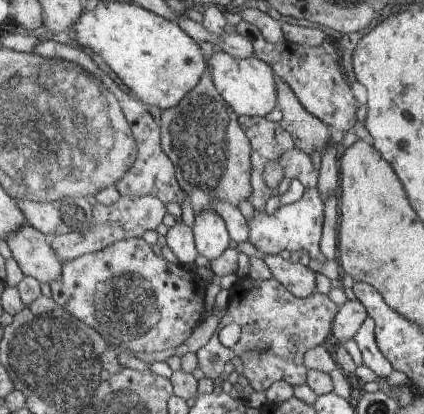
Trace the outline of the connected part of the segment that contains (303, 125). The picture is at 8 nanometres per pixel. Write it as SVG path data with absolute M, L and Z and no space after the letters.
M277 76L276 83L277 106L282 111L279 124L293 136L297 148L301 148L303 152L322 154L325 146L333 141L339 160L343 151L359 138L355 132L334 132L325 121L305 108L300 97L283 78Z

